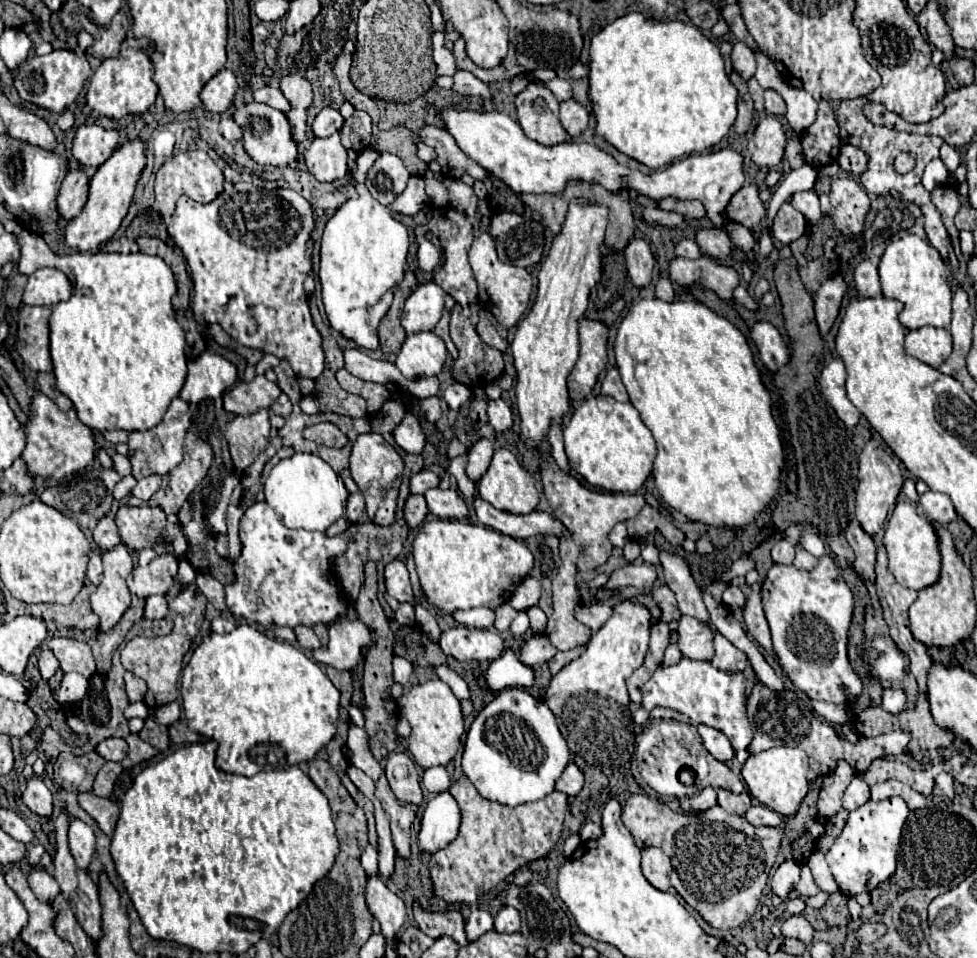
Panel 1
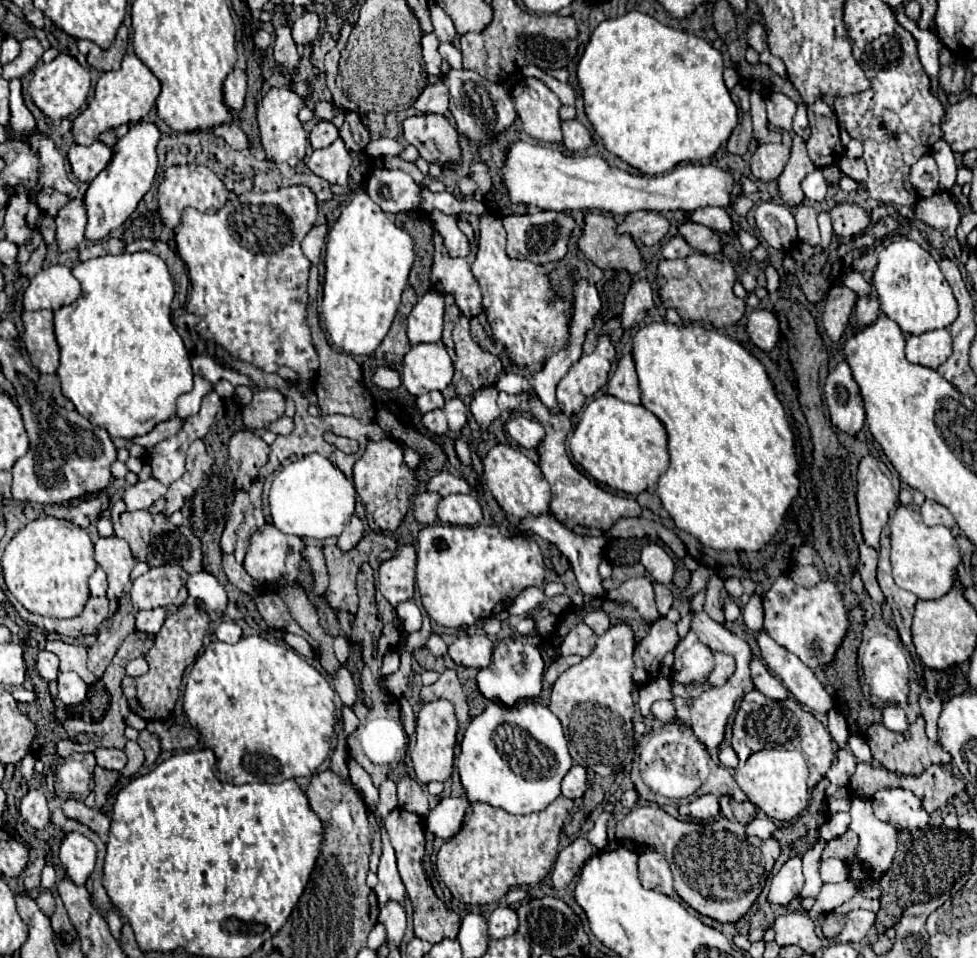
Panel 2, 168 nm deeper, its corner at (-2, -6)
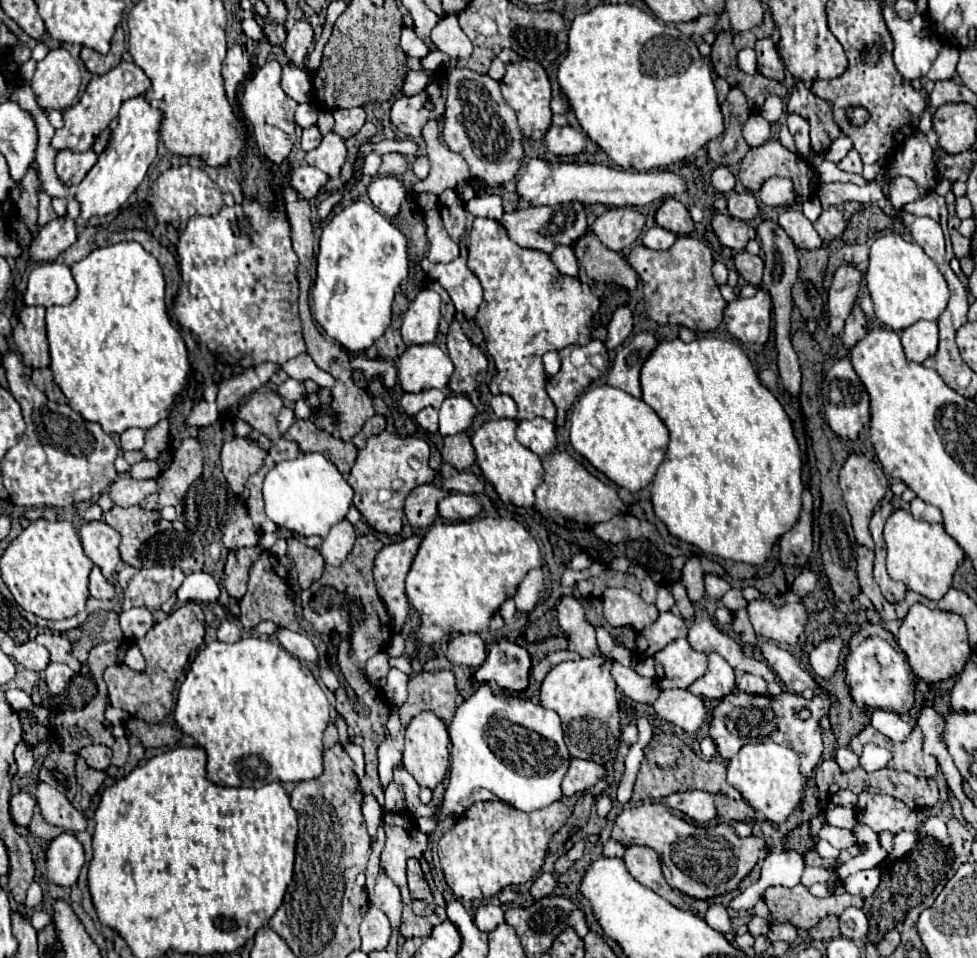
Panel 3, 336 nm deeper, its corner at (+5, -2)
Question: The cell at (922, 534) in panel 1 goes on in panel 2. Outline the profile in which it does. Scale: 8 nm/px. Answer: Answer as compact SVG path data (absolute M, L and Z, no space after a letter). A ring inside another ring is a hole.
M899 506L889 520L891 528L891 566L893 580L899 588L913 592L919 600L943 598L955 582L955 572L961 562L953 532L945 526L925 526L921 514Z

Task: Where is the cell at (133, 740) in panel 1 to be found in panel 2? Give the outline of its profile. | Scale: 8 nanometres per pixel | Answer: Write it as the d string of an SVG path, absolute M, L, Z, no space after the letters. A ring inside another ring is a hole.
M127 742L125 754L127 754L127 764L125 764L125 768L121 770L121 774L127 776L127 778L131 778L131 776L137 774L139 768L145 764L145 754L143 754L143 750L139 748L137 742Z

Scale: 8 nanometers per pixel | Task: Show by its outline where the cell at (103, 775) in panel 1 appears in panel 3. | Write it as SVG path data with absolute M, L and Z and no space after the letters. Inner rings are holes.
M80 756L76 758L76 780L78 780L78 794L74 798L74 808L78 810L86 810L92 796L96 794L96 790L100 788L100 784L104 782L106 774L100 770L90 768Z

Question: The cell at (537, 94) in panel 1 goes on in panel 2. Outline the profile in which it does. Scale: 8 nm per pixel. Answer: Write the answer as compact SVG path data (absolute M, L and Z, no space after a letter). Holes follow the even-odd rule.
M525 78L511 92L523 130L541 142L561 142L559 98L537 78Z

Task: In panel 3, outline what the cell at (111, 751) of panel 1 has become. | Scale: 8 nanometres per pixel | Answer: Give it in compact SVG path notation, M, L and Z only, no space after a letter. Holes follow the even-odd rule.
M84 746L80 750L80 756L86 760L86 764L90 768L96 768L96 770L106 770L110 766L110 758L112 758L112 750L108 746Z

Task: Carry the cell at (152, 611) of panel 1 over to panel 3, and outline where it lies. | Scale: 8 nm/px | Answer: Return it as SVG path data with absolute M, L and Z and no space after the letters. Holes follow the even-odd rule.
M130 608L120 614L120 628L128 640L140 640L152 628L152 614L146 608Z

